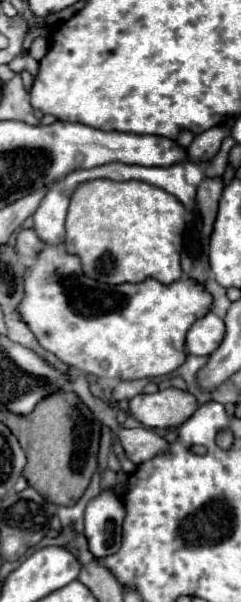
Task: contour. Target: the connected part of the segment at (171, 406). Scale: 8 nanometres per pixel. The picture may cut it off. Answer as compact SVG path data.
M166 388L156 394L138 394L130 400L130 414L146 428L178 428L198 408L196 396L188 390Z

